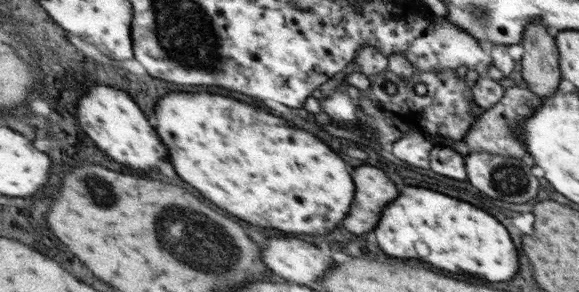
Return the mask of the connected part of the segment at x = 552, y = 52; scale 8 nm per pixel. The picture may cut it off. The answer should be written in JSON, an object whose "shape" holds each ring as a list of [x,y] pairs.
{"shape":[[[531,21],[520,43],[523,47],[520,70],[523,85],[539,98],[551,96],[559,84],[557,48],[553,44],[553,36],[541,23]]]}

